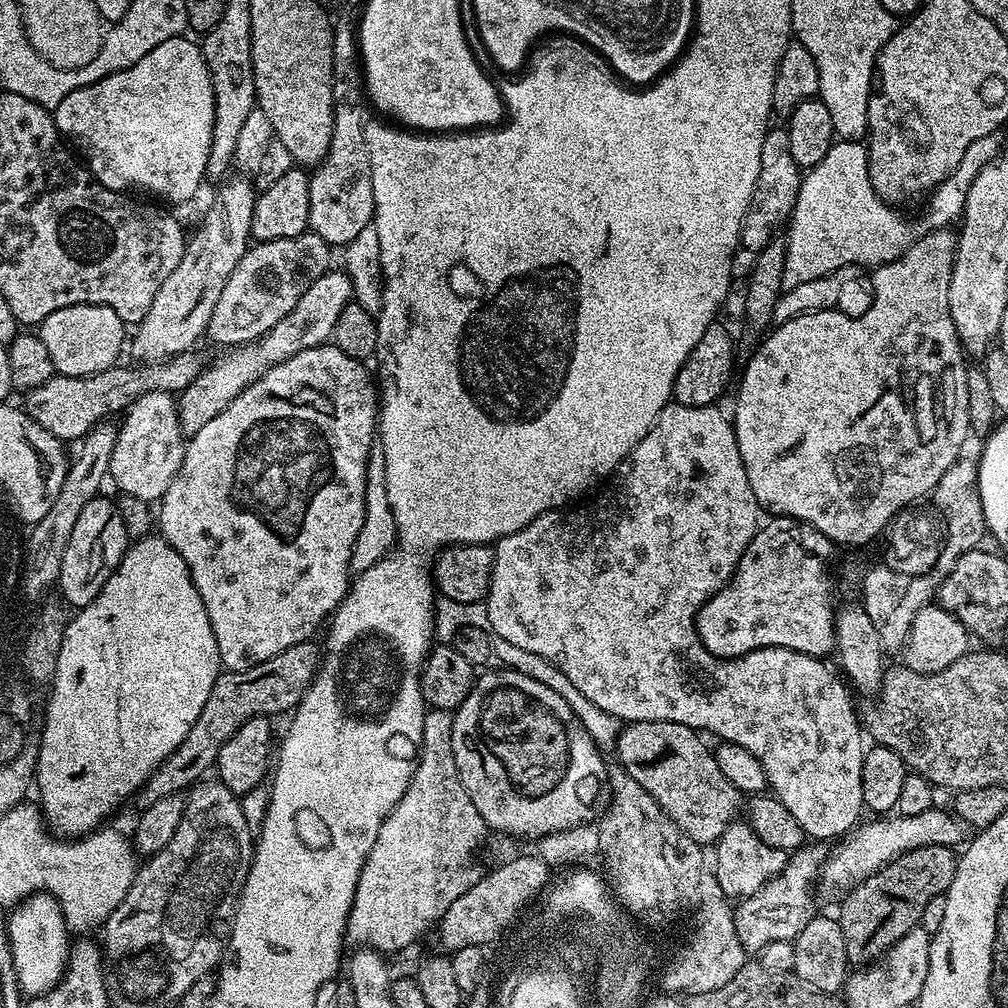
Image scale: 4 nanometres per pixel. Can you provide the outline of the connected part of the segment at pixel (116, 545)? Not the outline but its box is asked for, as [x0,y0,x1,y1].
[58,498,130,610]

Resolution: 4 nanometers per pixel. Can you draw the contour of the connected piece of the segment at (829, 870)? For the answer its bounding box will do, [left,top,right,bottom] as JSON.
[818,806,969,894]

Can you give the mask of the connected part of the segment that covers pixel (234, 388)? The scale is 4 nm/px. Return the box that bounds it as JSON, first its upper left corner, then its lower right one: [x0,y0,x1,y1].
[177,270,352,437]

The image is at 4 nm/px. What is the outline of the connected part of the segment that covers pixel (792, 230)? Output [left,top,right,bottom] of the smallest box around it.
[782,134,1000,289]

